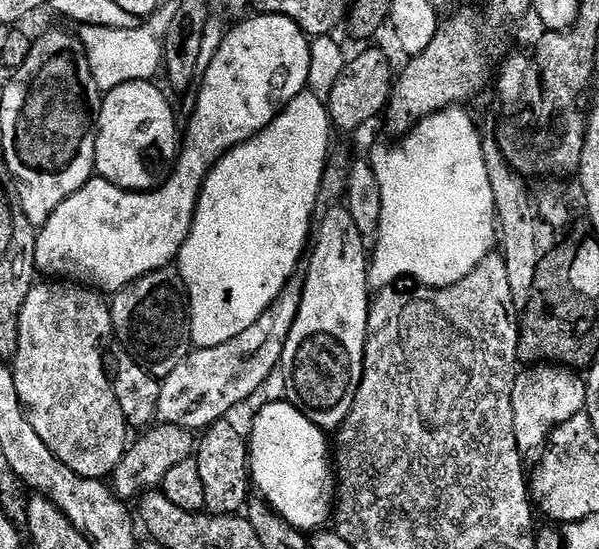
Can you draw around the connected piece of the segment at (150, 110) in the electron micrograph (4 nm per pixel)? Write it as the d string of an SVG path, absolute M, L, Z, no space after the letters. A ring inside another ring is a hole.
M153 81L120 84L102 99L102 113L96 119L98 139L94 169L97 177L105 178L122 190L155 189L154 174L162 174L162 166L154 166L154 162L166 162L162 154L180 153L180 126L178 130L174 110L156 85ZM130 162L134 162L134 166L138 166L138 162L150 162L150 166L146 166L146 178L130 174Z

